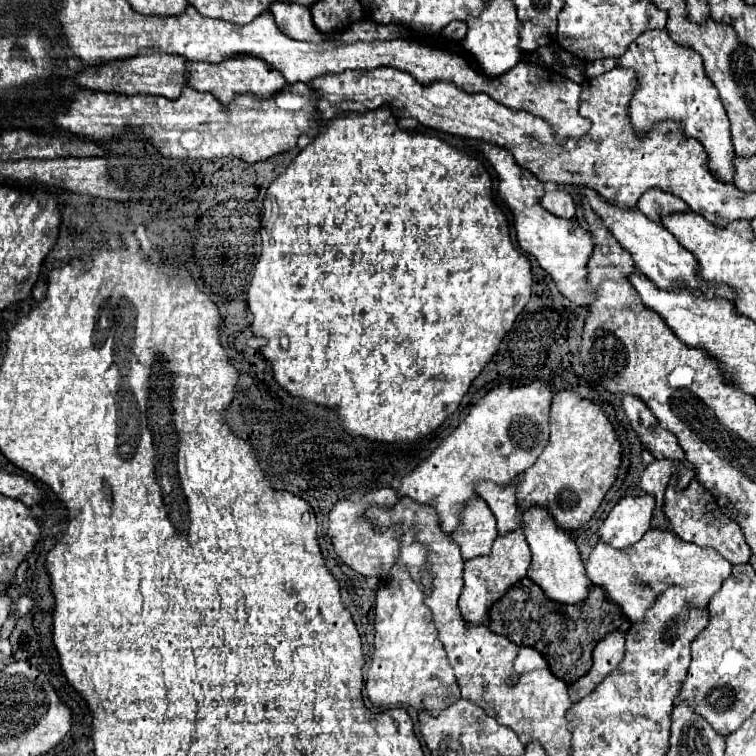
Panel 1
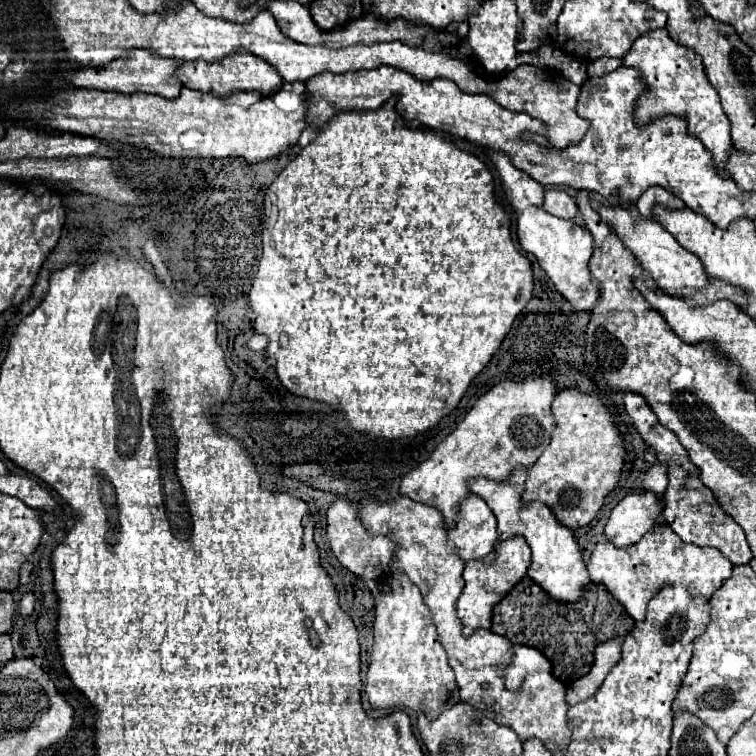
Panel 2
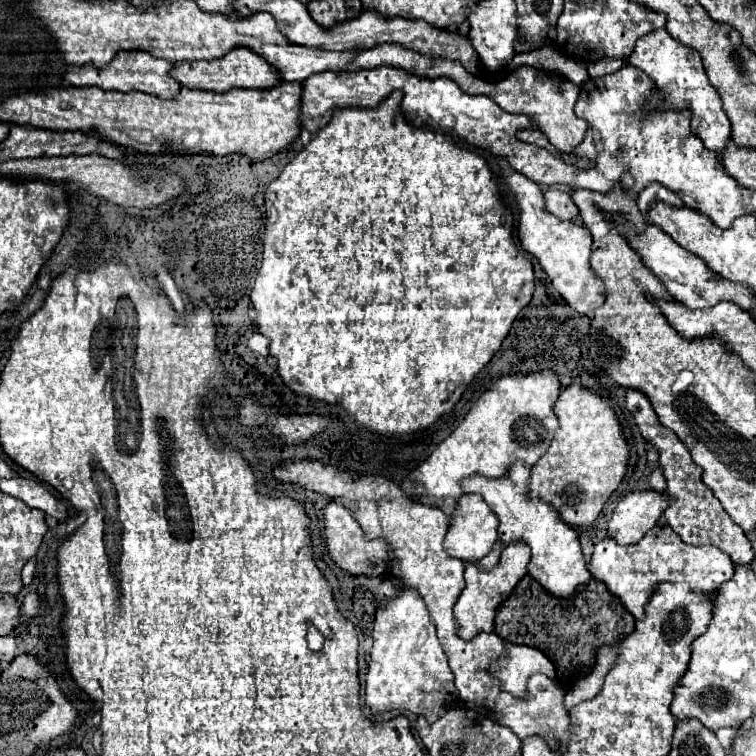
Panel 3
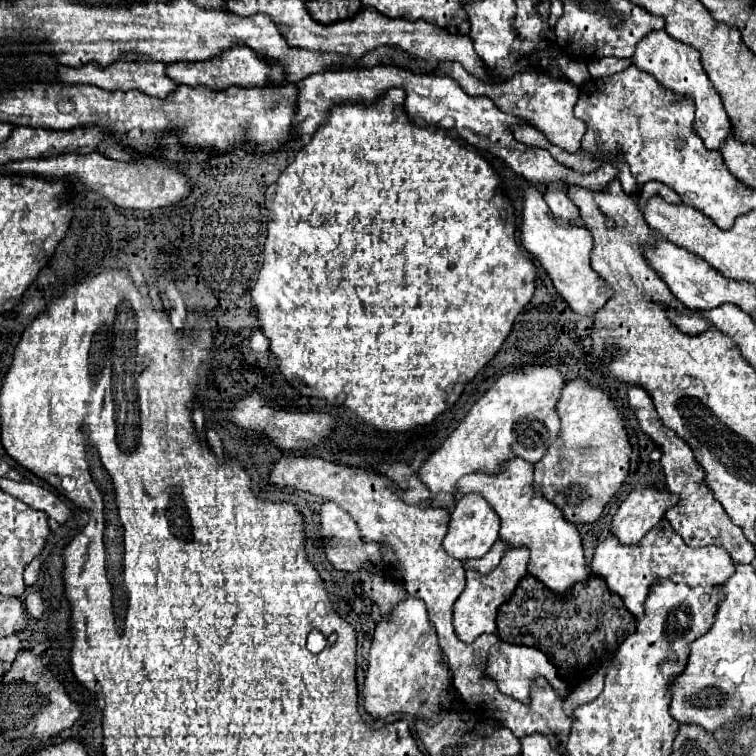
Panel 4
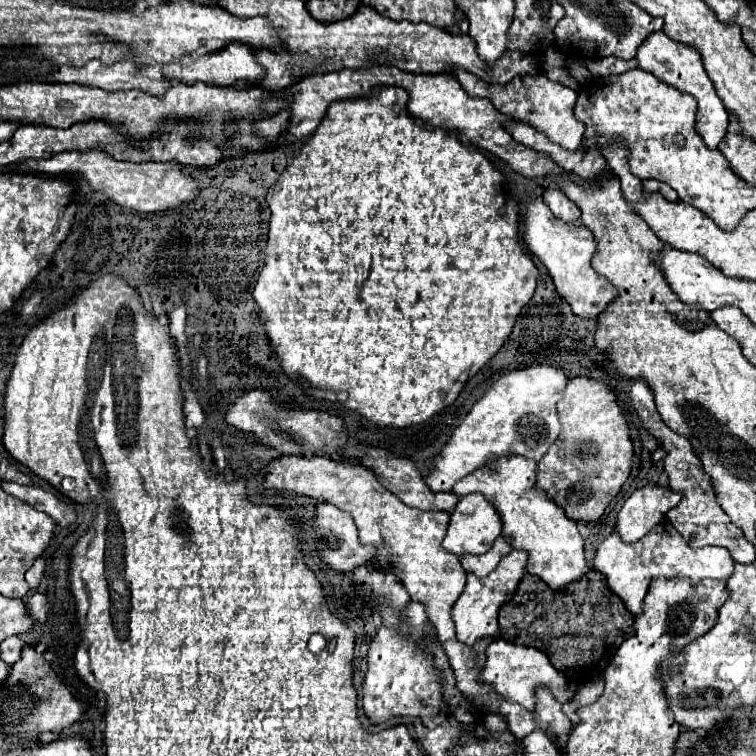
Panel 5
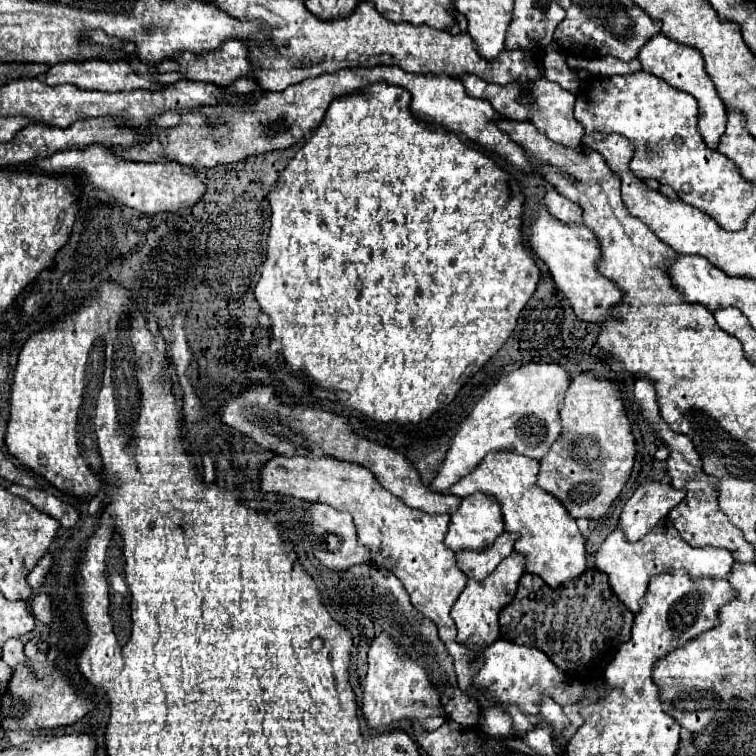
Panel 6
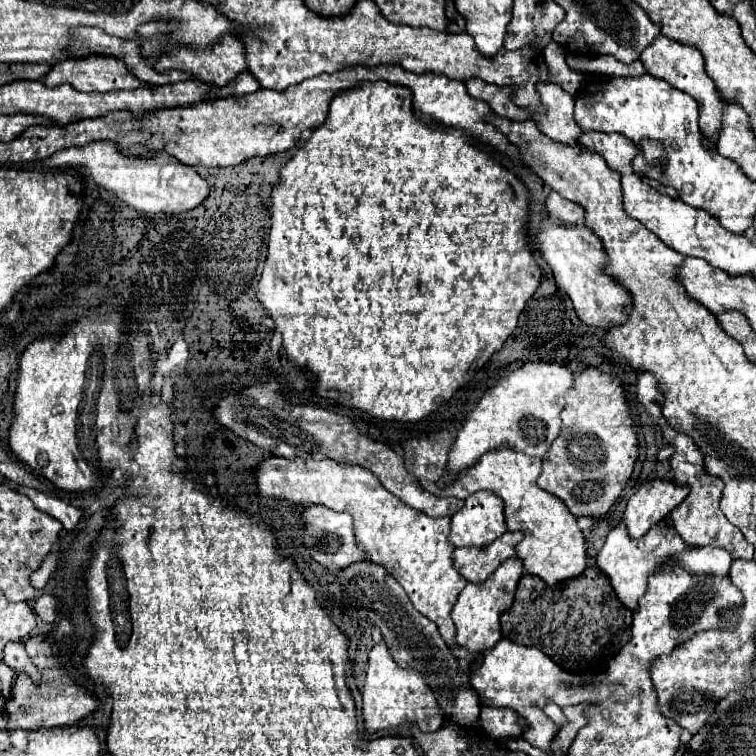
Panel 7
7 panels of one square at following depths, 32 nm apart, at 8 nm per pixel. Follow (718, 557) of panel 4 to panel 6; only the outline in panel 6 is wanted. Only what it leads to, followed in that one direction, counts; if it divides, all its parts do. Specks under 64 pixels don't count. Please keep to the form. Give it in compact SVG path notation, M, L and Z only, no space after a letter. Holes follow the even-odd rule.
M668 518L660 520L642 540L638 542L628 542L622 528L618 526L614 532L608 534L600 550L596 552L596 568L608 574L610 586L616 592L616 596L632 610L640 610L640 598L646 594L648 580L656 574L662 572L686 572L692 578L726 578L732 570L734 558L728 550L724 548L714 548L714 546L704 546L704 548L692 548L688 546L678 530L672 526Z

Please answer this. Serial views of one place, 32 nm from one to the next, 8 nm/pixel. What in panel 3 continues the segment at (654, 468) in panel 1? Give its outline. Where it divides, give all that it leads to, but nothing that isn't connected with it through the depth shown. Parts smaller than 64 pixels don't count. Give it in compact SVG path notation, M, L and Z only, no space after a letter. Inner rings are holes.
M660 468L650 474L650 480L648 482L650 482L650 488L656 490L656 492L664 492L666 490L666 478L664 478L664 474L662 474Z

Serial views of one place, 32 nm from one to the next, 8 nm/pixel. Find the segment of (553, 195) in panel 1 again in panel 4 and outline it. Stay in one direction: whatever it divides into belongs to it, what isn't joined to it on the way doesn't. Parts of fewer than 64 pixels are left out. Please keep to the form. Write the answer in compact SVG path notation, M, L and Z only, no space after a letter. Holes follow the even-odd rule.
M548 190L544 194L544 200L546 204L550 206L550 212L560 218L560 220L566 220L566 222L572 222L580 216L576 204L568 198L568 194L564 190Z

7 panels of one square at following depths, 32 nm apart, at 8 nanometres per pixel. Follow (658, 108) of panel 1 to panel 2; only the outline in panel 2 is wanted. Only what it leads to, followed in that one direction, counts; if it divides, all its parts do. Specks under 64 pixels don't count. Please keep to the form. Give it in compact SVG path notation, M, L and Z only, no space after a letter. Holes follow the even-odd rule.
M662 28L662 30L650 30L644 36L640 36L632 44L628 56L622 58L622 62L624 62L624 66L638 68L648 84L648 90L640 96L640 102L636 104L636 112L634 112L636 122L646 124L646 122L650 122L658 116L666 116L666 114L686 116L688 132L702 140L706 150L710 150L714 154L714 166L718 164L718 168L728 176L726 160L728 160L728 152L732 148L730 120L722 110L718 92L714 90L714 86L710 84L710 80L704 72L700 54L694 52L692 48L686 48L686 46L674 42L668 36L668 32Z

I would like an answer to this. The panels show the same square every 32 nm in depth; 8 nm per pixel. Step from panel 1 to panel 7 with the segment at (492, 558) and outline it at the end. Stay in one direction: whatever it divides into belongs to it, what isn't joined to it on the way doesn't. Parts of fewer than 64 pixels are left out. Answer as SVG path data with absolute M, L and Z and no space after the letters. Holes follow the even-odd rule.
M520 558L516 560L506 560L498 566L498 570L482 584L472 584L468 582L466 588L460 592L454 608L452 608L452 620L456 626L456 634L454 634L454 642L462 648L466 648L468 652L480 654L484 650L494 648L494 644L500 642L502 634L500 634L500 616L502 612L506 612L512 602L514 602L514 592L518 586L518 580L522 576L524 568Z

